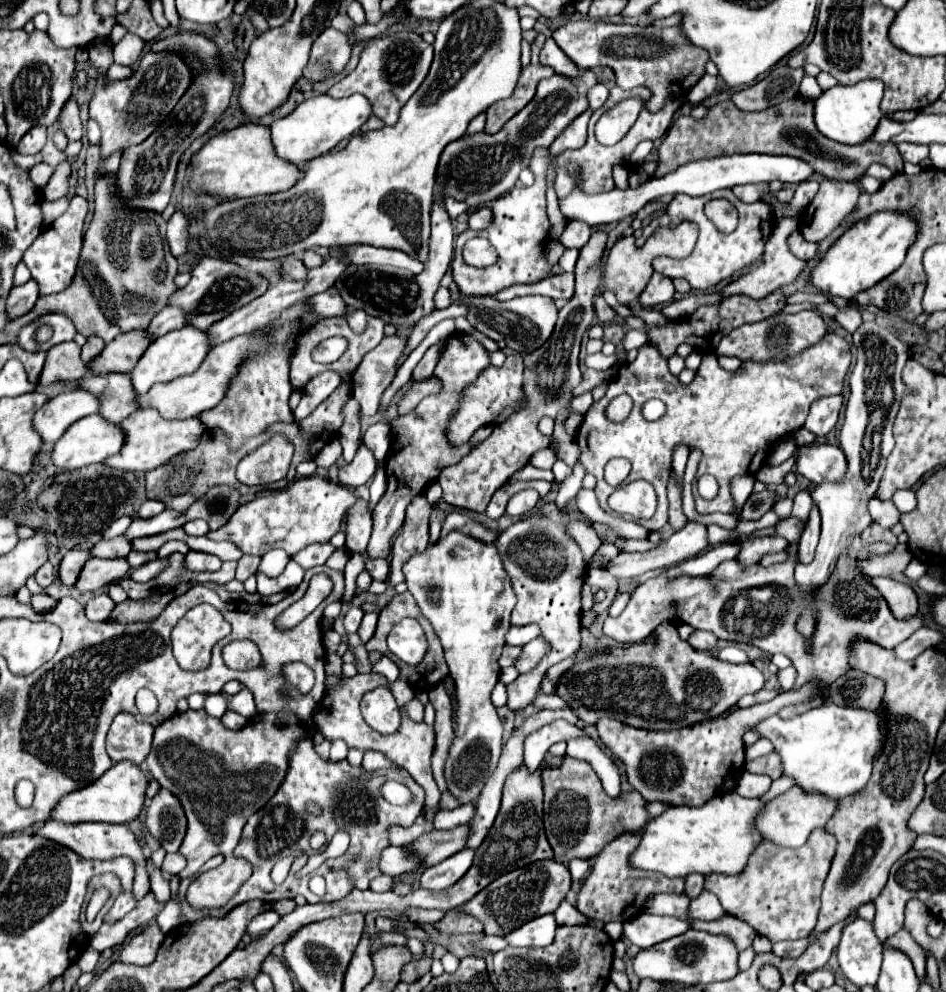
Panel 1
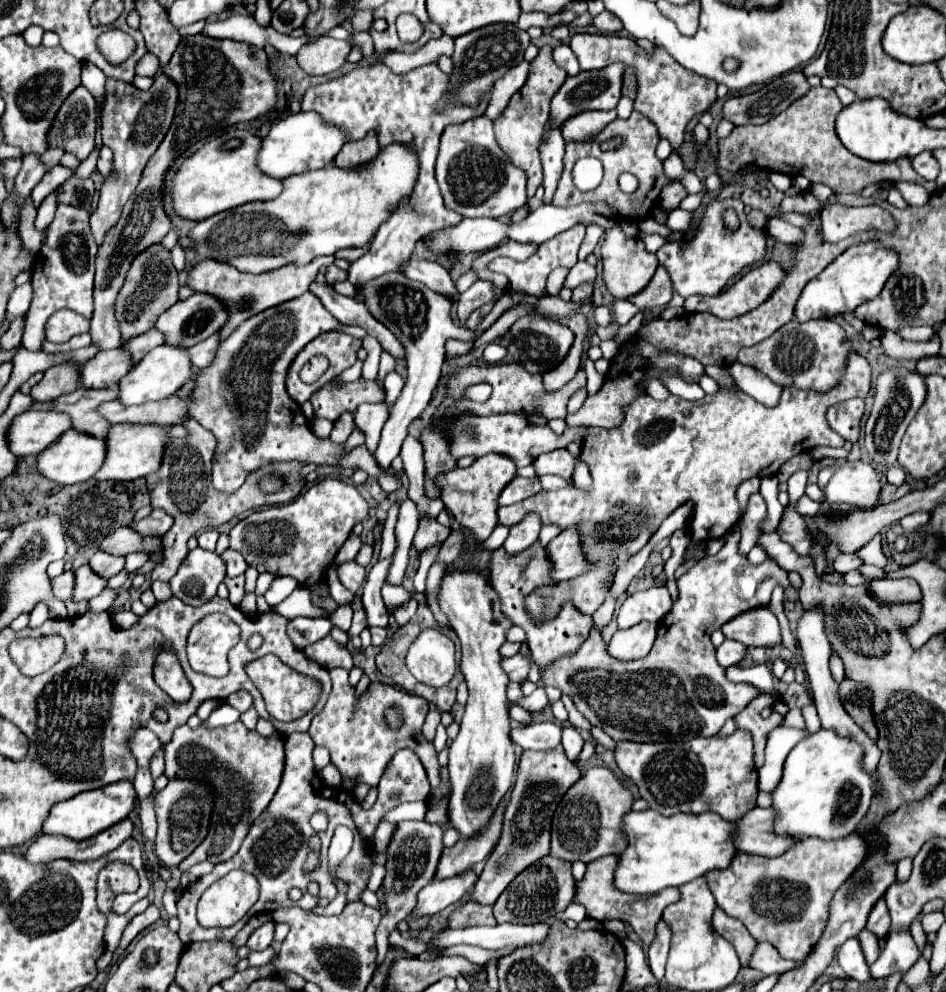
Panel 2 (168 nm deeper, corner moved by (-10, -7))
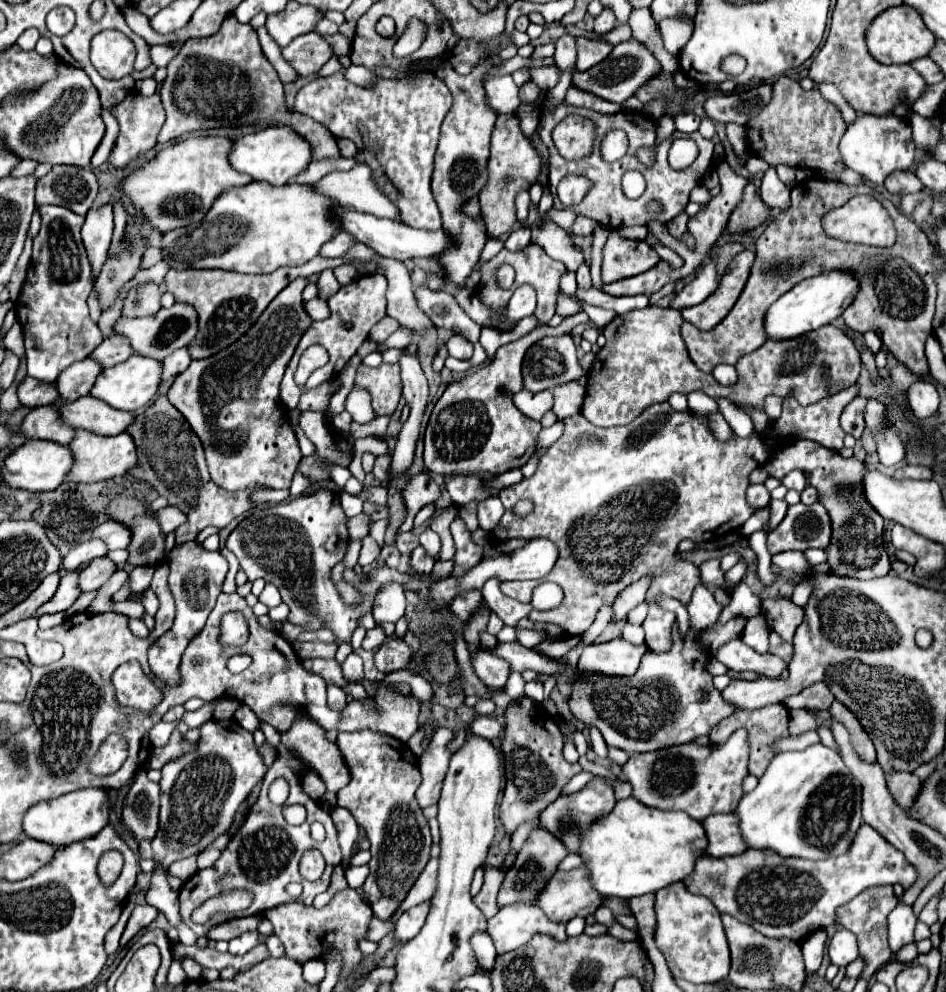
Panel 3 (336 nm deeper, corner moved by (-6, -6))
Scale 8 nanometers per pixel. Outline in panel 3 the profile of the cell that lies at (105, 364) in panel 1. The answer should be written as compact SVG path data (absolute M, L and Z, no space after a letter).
M85 358L83 362L71 364L67 370L63 370L57 376L57 390L63 400L77 400L81 396L87 396L91 386L95 384L95 378L99 376L99 366L91 362L91 358Z

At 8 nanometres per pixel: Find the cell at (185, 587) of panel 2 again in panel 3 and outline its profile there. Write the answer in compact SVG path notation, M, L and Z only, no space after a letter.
M191 540L185 544L177 544L171 552L169 552L169 586L175 598L175 606L177 606L177 618L173 628L155 642L155 646L151 646L149 650L149 664L151 670L157 678L165 680L165 682L179 682L179 660L183 650L187 648L187 644L191 642L191 638L195 638L205 622L209 612L215 606L217 596L221 594L221 586L227 574L227 560L221 556L221 552L209 552L205 550L199 542Z

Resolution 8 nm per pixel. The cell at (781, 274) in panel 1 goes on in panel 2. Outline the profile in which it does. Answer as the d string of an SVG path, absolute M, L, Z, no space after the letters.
M767 261L767 263L759 265L759 267L753 267L737 283L733 283L731 287L727 287L725 291L721 291L715 297L703 297L703 295L691 295L691 297L687 297L685 299L685 311L689 311L689 313L707 311L707 313L713 313L713 315L717 315L721 319L733 319L733 317L745 315L745 313L753 311L755 307L759 307L761 303L765 303L779 289L779 285L783 283L783 279L785 279L783 265L779 261Z

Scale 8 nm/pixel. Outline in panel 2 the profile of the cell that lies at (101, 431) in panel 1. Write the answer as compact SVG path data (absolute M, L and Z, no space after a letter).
M71 429L59 437L59 443L55 443L55 447L49 447L47 451L39 453L37 465L47 479L59 485L73 485L73 483L89 481L99 471L105 457L107 457L107 439L97 439L85 431Z

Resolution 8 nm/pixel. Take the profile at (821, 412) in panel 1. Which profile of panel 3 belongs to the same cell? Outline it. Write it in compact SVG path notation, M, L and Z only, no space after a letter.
M857 396L855 400L851 400L847 404L847 408L841 414L841 426L843 426L845 434L861 438L861 434L865 430L865 422L863 422L865 404L867 404L867 398L861 398L861 396Z

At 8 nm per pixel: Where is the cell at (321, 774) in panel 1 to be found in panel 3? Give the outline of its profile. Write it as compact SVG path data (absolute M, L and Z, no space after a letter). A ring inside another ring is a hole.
M277 756L277 760L271 764L269 772L265 774L263 778L263 784L261 784L261 792L259 792L259 798L257 802L251 806L251 810L247 812L245 816L245 822L243 826L237 830L237 834L231 838L231 842L223 848L219 860L211 866L211 868L205 868L205 870L199 870L193 878L189 878L181 890L179 890L179 902L181 902L181 914L183 914L183 920L185 924L197 934L197 936L205 936L205 932L211 928L230 920L231 918L255 916L259 912L265 912L273 906L279 906L285 902L285 886L289 882L301 882L303 884L303 896L295 898L295 902L301 902L301 904L311 904L313 898L321 892L325 892L329 888L329 878L331 878L331 872L333 872L333 864L339 864L341 862L341 850L339 850L339 842L337 842L337 832L335 832L335 826L333 826L333 820L331 816L321 808L319 802L311 800L301 784L297 782L297 776L291 772L291 768L287 766L287 760L283 756ZM275 778L285 778L289 782L289 798L285 804L303 804L307 808L307 822L321 822L327 830L327 838L319 844L313 844L311 840L311 834L309 834L309 826L301 824L301 826L289 826L285 820L283 820L283 814L281 814L281 806L273 806L271 800L267 798L267 790L271 786L271 782ZM309 848L315 848L315 850L321 850L325 862L327 862L327 868L323 872L323 876L317 880L317 882L307 882L301 874L299 874L299 860L303 856L305 850ZM225 890L249 890L253 892L253 902L249 908L241 910L241 912L219 912L219 914L213 914L210 921L205 924L195 924L191 920L191 914L195 908L199 908L205 900L217 896L219 892L225 892Z

